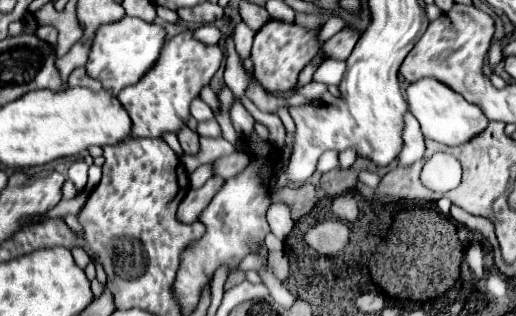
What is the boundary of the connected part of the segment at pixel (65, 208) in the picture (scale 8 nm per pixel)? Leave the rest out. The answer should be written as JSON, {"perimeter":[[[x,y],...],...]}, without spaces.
{"perimeter":[[[84,190],[84,192],[80,192],[80,194],[78,194],[76,198],[72,198],[72,200],[62,200],[54,210],[48,212],[48,218],[52,218],[52,216],[64,218],[66,214],[74,214],[74,216],[78,216],[78,214],[82,212],[82,208],[84,208],[88,196],[90,196],[90,192]]]}

